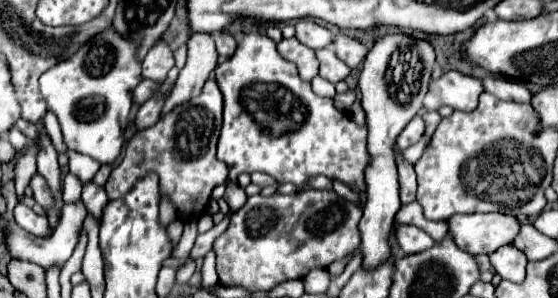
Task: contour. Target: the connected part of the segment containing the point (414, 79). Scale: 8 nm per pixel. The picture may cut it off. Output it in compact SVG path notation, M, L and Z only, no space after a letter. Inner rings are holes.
M386 34L376 38L372 50L364 60L358 86L362 90L362 106L366 110L366 124L368 124L368 152L372 156L372 162L366 168L368 190L366 190L364 214L358 224L362 236L360 252L364 270L374 270L392 256L388 236L394 216L402 206L398 198L398 172L392 142L422 108L422 100L430 84L434 62L436 62L434 46L428 40L420 40L408 34Z

